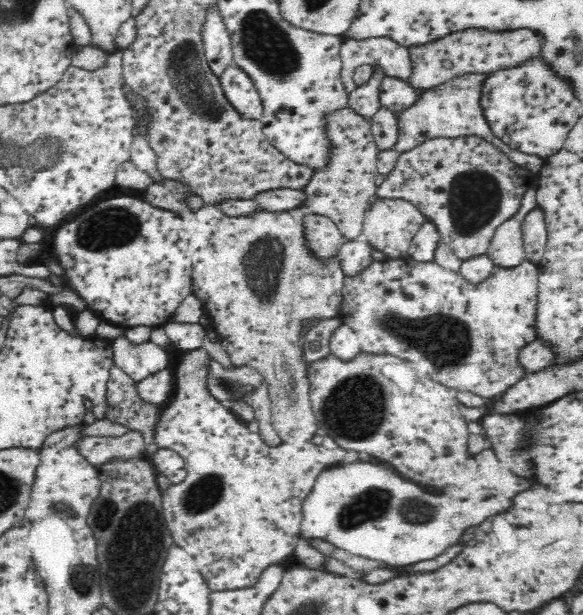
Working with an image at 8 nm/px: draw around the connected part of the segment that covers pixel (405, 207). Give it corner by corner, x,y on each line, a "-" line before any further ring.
376,199
364,213
362,221
362,238
388,256
388,258
399,259
406,257
410,242
418,228
428,218
418,210
411,202
404,199

